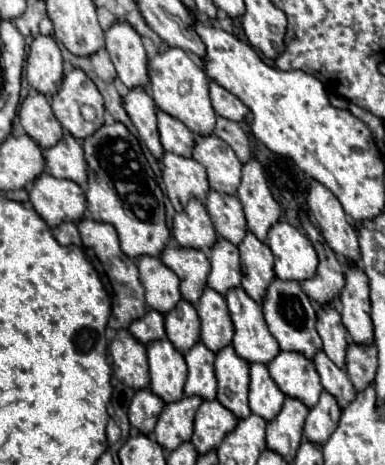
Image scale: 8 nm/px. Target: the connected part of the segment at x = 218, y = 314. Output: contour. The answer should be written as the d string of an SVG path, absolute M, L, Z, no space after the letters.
M205 288L197 304L197 314L201 320L201 342L209 350L217 352L231 344L233 324L223 294L215 292L213 288Z

